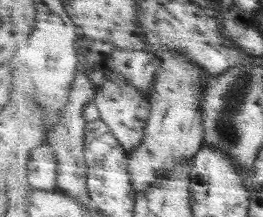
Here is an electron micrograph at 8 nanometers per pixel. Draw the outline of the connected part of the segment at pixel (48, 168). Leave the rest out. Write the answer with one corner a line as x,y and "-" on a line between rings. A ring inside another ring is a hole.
47,142
33,152
30,163
31,185
39,191
59,190
59,168
60,161
57,159
57,153
53,151
53,147

